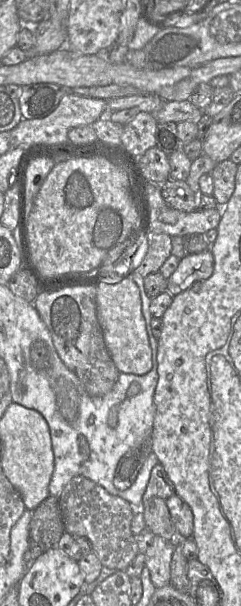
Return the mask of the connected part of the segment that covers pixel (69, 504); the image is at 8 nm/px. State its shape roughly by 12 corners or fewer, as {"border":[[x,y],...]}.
{"border":[[85,476],[58,502],[65,531],[86,537],[103,566],[139,553],[137,509]]}

